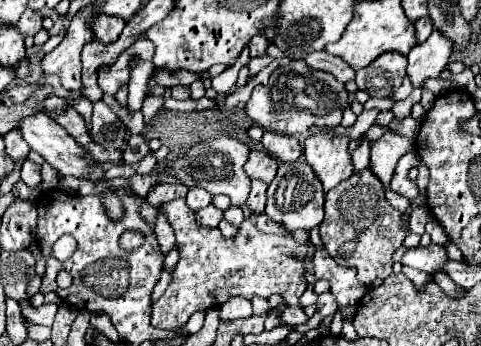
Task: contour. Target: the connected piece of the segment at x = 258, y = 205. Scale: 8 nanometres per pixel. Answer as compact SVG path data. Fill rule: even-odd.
M252 180L252 190L250 190L250 196L248 196L248 206L252 212L264 212L264 206L266 206L266 190L268 190L268 184L262 182L262 180Z

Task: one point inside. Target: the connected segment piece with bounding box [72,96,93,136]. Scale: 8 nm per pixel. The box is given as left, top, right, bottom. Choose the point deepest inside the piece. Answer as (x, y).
(82, 105)

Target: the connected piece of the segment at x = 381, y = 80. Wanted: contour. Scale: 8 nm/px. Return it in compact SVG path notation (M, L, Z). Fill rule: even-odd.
M386 52L370 64L370 68L362 68L356 72L358 90L370 94L370 98L390 98L402 84L406 76L406 58L398 56L398 52Z

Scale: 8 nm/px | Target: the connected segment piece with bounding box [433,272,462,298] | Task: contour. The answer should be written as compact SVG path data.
M437 272L433 276L434 281L442 288L442 290L452 298L458 298L462 293L462 289L456 286L454 282L444 272Z

